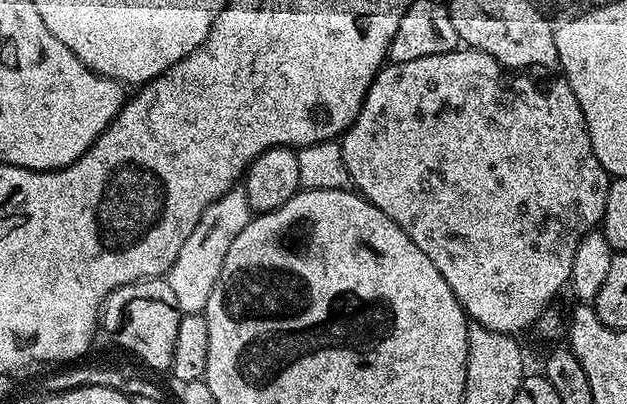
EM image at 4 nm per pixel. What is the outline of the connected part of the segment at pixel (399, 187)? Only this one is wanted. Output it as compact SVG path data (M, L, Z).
M459 46L447 54L431 54L431 58L415 58L415 62L386 63L380 68L377 77L365 95L363 106L344 136L340 137L343 162L347 166L352 187L366 200L370 200L431 262L435 262L435 270L443 274L447 286L461 303L473 324L482 324L492 332L521 334L524 328L532 329L539 317L547 311L549 304L569 283L571 266L575 262L575 250L579 242L588 232L594 231L605 217L607 194L611 177L595 158L595 150L591 146L591 134L587 130L587 122L583 118L583 110L579 110L579 98L571 90L564 78L557 78L550 88L537 88L532 75L518 74L506 70L491 54L483 54L468 46Z

